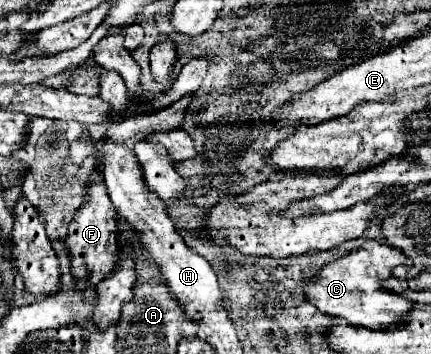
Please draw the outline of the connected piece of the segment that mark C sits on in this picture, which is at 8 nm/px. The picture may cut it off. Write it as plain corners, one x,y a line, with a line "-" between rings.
366,241
360,249
354,249
348,255
338,257
318,269
318,273
304,285
304,299
320,313
344,317
350,325
386,329
394,323
400,323
400,319
410,311
412,301
408,301
404,295
384,291
380,281
390,277
392,267
404,265
406,261
408,257
400,249
384,241

